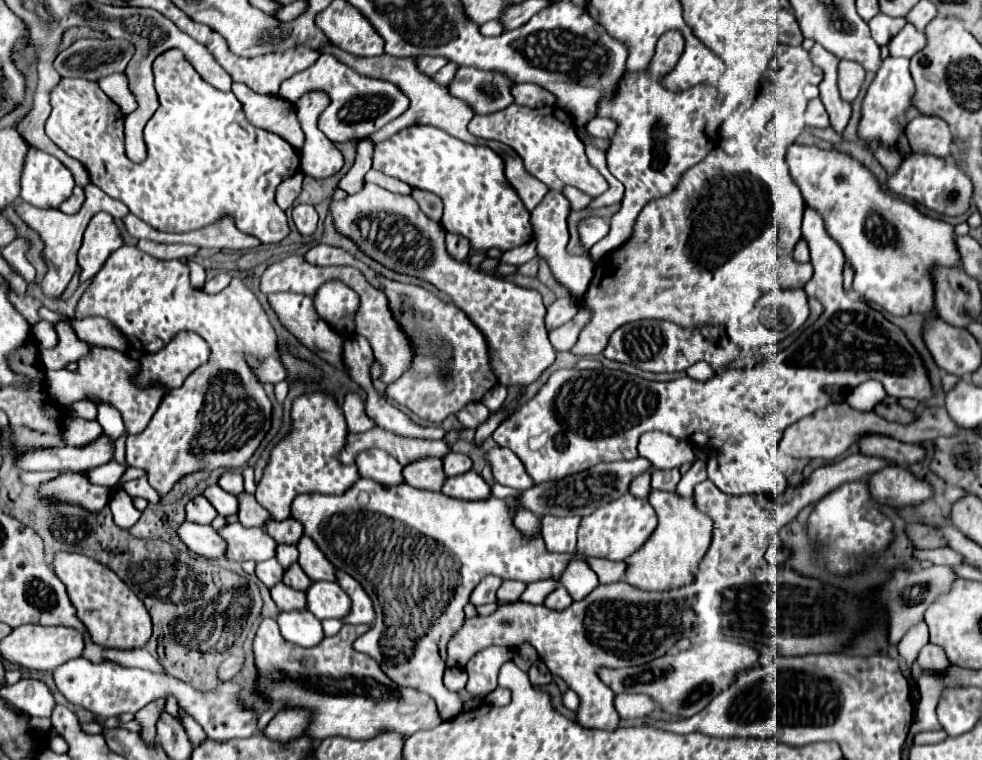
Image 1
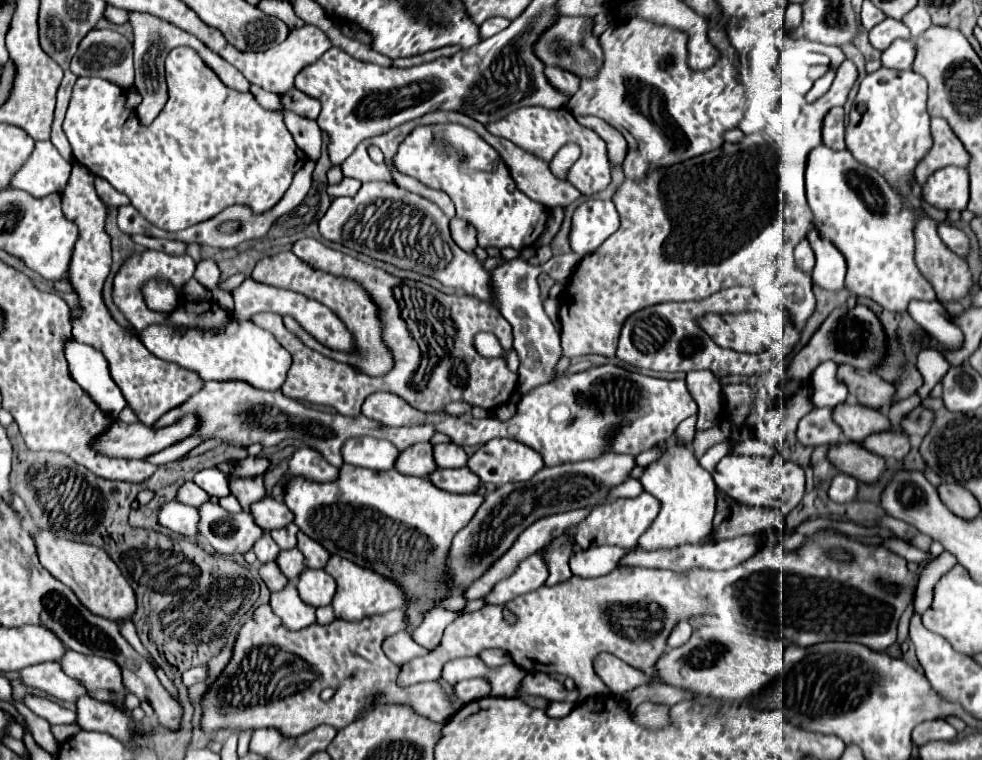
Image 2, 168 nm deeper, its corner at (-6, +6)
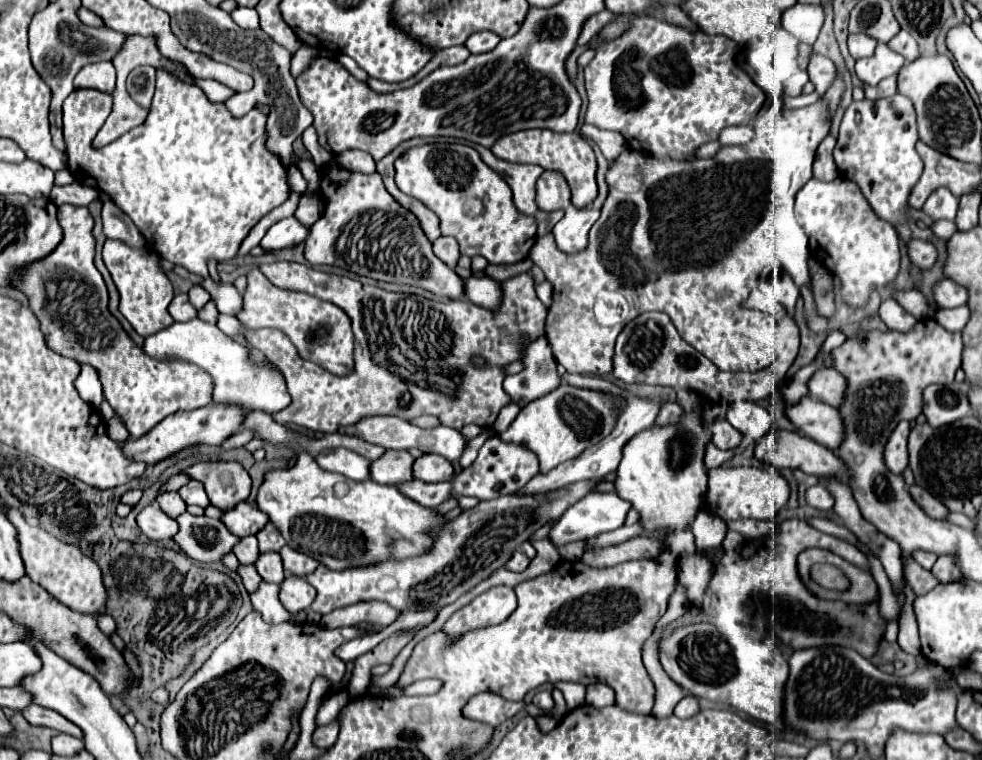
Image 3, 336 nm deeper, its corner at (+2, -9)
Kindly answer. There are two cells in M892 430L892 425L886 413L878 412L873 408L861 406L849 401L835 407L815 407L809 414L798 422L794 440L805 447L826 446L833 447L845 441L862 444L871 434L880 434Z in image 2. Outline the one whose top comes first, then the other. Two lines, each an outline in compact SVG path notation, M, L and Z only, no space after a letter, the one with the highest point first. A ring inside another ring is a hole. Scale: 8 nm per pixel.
M849 401L835 407L833 420L842 430L843 440L862 444L871 434L892 430L886 413Z
M815 407L798 422L794 440L805 447L833 447L844 442L842 430L833 420L833 407Z

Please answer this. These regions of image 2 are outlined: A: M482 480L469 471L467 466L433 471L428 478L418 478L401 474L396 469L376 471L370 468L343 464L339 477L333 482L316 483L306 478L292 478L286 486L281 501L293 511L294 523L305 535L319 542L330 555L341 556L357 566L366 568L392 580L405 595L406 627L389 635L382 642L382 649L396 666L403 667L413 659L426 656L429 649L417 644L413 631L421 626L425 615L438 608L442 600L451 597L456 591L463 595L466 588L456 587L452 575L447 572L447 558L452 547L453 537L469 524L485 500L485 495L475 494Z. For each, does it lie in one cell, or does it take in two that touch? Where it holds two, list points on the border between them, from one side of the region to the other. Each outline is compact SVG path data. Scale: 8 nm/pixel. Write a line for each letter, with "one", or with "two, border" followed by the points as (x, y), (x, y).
A: two, border (428, 479), (439, 488), (449, 492), (473, 493)

